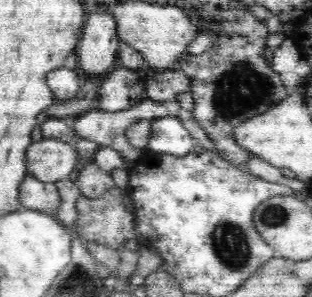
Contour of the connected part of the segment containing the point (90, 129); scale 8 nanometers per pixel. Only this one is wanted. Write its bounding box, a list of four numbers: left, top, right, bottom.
[72,98,170,169]

